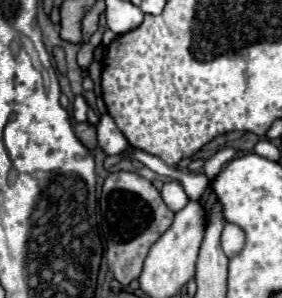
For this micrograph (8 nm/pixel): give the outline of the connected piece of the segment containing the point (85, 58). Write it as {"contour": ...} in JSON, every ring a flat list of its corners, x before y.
{"contour":[[101,16,101,26,99,26,99,30,97,30,87,42,83,42,81,48,79,48,79,52,77,52,77,64,79,64,83,76,89,76,89,66,91,66,91,62,93,62,93,50,95,50,95,46,101,44,101,34,103,34,103,30,105,30,105,16]]}

